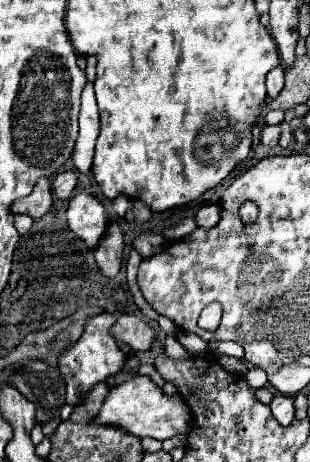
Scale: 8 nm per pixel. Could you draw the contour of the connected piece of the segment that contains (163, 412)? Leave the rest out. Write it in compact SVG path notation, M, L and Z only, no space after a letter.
M134 375L132 379L114 387L108 393L108 397L104 399L104 405L102 405L96 421L104 423L104 425L116 425L136 437L152 437L152 439L160 439L160 441L170 439L174 435L186 435L192 429L190 409L188 409L186 401L180 395L172 395L172 397L166 395L162 391L162 387L158 387L146 375Z

